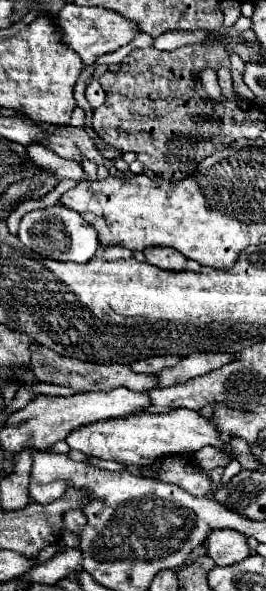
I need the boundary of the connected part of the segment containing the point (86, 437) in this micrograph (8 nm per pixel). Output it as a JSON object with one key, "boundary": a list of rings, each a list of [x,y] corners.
{"boundary":[[[173,409],[163,415],[141,413],[141,415],[131,415],[125,419],[97,421],[97,423],[75,429],[73,433],[69,433],[69,437],[65,441],[69,443],[71,449],[79,449],[79,451],[83,451],[91,457],[99,457],[99,459],[113,459],[127,467],[153,465],[161,457],[195,453],[195,451],[203,449],[205,445],[221,449],[223,453],[233,457],[233,447],[219,439],[217,427],[209,419],[205,419],[203,415],[199,415],[197,411],[191,411],[191,409]]]}

